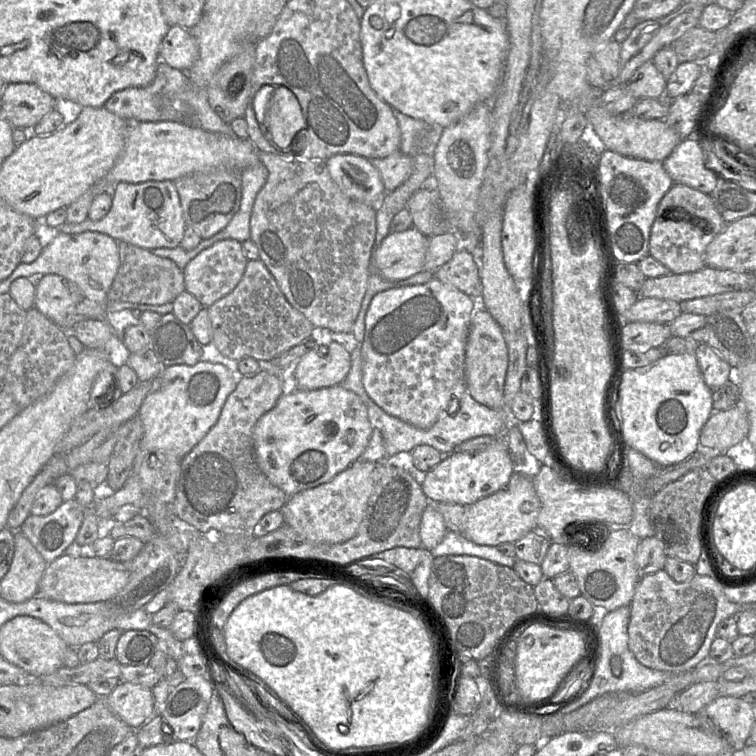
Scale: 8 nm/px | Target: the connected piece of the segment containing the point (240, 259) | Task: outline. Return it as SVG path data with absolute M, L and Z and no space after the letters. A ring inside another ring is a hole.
M234 239L218 241L204 249L184 268L185 290L204 308L208 308L236 288L244 275L247 262L240 242Z

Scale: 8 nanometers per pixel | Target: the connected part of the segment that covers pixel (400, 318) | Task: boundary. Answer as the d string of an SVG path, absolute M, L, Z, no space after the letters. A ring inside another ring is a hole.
M436 277L424 284L390 288L377 293L365 318L365 337L359 344L362 382L370 398L387 414L420 429L431 428L441 413L455 414L466 391L465 346L478 302Z

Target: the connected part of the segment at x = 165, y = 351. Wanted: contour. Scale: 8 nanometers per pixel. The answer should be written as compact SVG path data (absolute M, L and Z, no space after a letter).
M173 313L163 315L148 332L150 348L164 367L195 365L200 361L203 347L190 326L182 323Z

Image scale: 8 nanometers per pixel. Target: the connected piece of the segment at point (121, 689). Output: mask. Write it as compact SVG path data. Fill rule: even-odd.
M120 682L107 697L98 698L105 699L107 706L116 716L133 730L137 730L155 714L155 704L151 689L140 684Z

